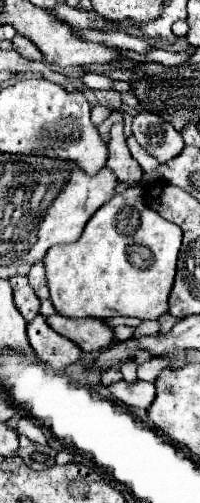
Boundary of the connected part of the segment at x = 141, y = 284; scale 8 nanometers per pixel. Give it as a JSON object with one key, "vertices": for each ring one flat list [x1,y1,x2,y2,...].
{"vertices":[[130,187,104,203,86,223,76,243,56,245,44,257,50,301,64,317,138,317,158,319,168,313,176,259,182,245,178,225,164,221,142,197,142,187]]}

